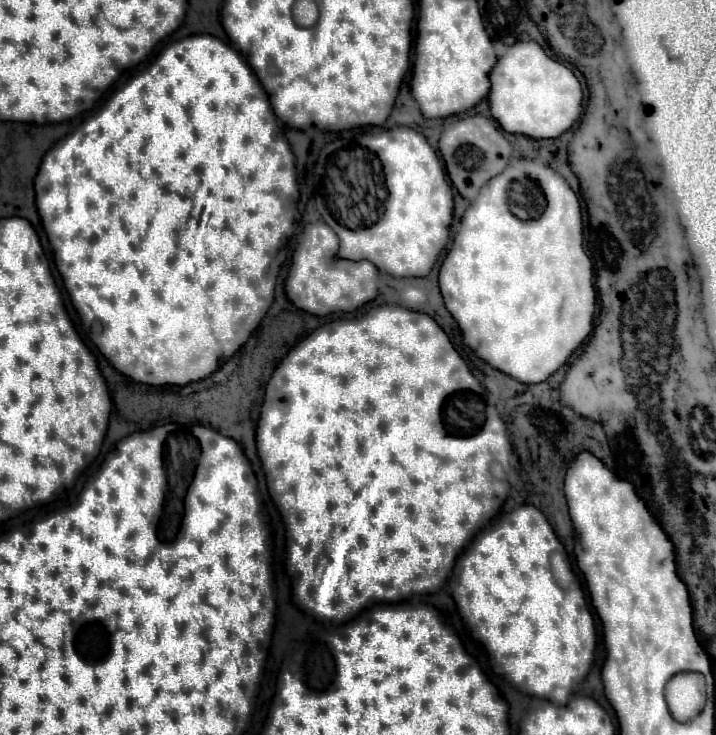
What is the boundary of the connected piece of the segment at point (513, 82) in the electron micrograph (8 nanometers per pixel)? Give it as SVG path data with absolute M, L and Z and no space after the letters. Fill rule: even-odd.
M520 42L520 44L508 46L504 56L496 62L496 66L490 72L490 84L492 84L488 94L490 112L504 132L524 134L534 140L552 140L552 138L558 138L562 132L566 132L580 116L582 86L578 78L572 74L570 68L546 56L546 52L536 42Z

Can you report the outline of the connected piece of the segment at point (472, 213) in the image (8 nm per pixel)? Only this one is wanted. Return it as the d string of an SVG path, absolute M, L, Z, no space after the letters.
M516 160L514 166L508 166L502 174L492 178L480 190L478 198L464 212L462 222L460 222L460 230L454 236L452 248L446 254L446 258L442 260L440 274L438 274L438 284L440 284L444 306L448 308L448 312L452 314L452 318L456 320L456 324L460 328L462 342L468 348L472 348L478 358L482 358L486 364L490 364L498 372L504 372L504 374L512 376L514 380L518 380L522 384L538 384L538 382L544 382L548 376L552 376L570 358L570 354L586 340L586 336L590 334L592 316L594 316L594 310L596 310L596 290L594 290L592 262L590 262L590 258L586 256L586 252L582 248L580 202L578 202L576 194L568 188L566 180L560 174L556 174L552 168L548 168L548 166L540 164L540 162L536 164L532 160Z

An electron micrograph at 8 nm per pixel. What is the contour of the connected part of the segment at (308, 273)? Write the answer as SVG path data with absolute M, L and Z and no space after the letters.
M314 222L304 228L292 254L290 272L286 278L286 296L296 308L324 318L336 312L354 312L376 296L378 270L372 266L372 262L338 260L336 252L338 238L324 222Z

